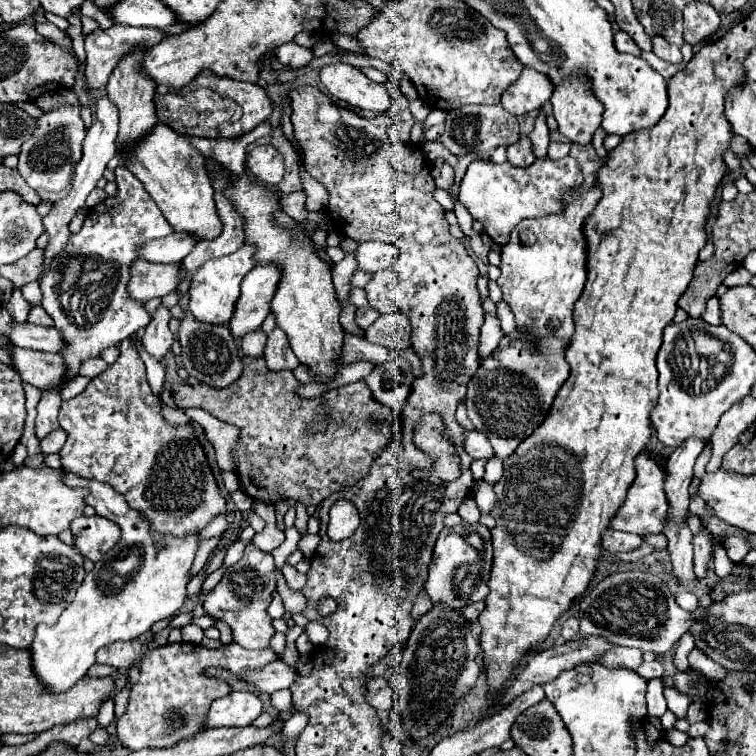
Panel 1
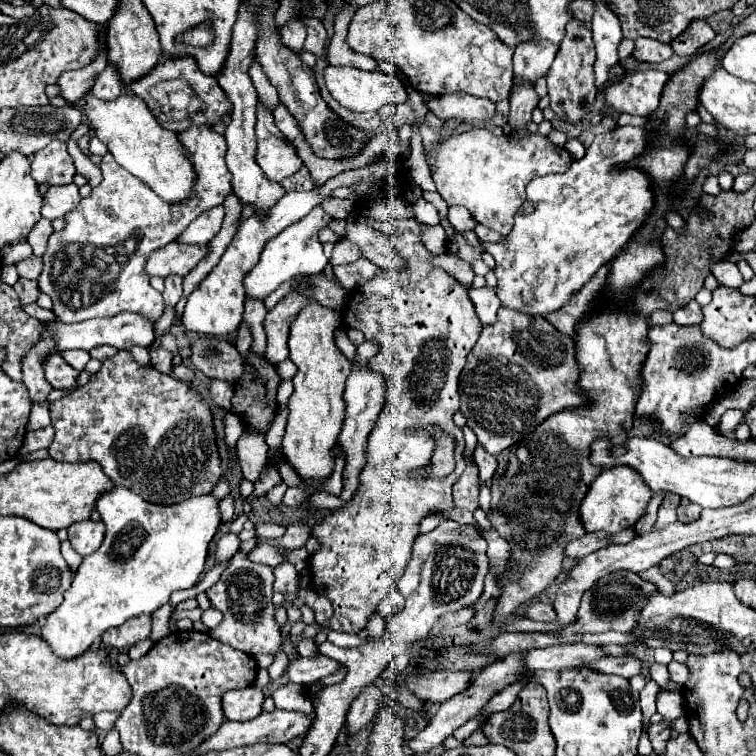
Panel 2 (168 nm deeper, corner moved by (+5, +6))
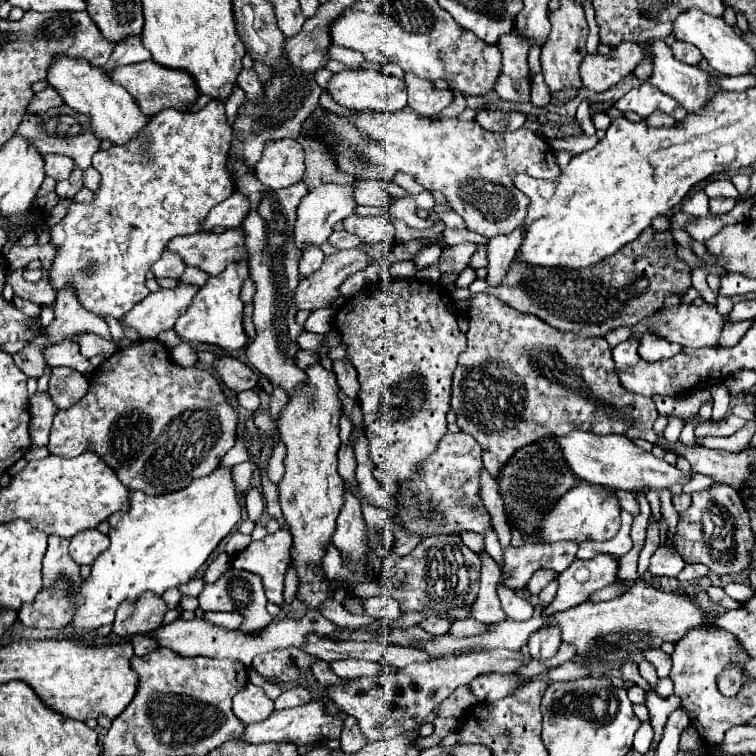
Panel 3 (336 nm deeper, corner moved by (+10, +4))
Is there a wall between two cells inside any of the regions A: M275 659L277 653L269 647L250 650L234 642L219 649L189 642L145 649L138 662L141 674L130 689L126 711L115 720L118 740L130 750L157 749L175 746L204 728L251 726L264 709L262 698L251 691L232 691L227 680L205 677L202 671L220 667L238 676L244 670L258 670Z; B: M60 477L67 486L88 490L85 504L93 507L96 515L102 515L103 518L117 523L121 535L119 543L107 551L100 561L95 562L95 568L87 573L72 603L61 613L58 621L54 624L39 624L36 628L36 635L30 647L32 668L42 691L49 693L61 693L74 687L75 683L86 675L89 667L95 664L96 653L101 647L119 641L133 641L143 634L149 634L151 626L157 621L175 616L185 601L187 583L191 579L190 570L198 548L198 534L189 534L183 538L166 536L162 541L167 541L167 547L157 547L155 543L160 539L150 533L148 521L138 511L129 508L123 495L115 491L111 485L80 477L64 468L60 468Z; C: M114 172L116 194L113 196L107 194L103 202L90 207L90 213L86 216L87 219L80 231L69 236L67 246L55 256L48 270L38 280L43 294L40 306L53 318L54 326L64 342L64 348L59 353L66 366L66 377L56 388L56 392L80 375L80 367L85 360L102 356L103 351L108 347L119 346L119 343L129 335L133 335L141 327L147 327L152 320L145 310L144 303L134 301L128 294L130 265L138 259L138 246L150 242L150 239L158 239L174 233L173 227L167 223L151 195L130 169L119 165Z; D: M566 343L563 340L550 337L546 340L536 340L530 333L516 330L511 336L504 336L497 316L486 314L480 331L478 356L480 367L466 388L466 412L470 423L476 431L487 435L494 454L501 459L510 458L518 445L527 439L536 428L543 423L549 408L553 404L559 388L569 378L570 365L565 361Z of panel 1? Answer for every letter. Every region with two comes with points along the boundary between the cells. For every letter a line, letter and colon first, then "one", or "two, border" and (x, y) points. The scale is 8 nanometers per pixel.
A: two, border (231, 691), (216, 698), (207, 707), (203, 720), (204, 727)
B: one
C: one
D: two, border (503, 335), (491, 353), (481, 361)

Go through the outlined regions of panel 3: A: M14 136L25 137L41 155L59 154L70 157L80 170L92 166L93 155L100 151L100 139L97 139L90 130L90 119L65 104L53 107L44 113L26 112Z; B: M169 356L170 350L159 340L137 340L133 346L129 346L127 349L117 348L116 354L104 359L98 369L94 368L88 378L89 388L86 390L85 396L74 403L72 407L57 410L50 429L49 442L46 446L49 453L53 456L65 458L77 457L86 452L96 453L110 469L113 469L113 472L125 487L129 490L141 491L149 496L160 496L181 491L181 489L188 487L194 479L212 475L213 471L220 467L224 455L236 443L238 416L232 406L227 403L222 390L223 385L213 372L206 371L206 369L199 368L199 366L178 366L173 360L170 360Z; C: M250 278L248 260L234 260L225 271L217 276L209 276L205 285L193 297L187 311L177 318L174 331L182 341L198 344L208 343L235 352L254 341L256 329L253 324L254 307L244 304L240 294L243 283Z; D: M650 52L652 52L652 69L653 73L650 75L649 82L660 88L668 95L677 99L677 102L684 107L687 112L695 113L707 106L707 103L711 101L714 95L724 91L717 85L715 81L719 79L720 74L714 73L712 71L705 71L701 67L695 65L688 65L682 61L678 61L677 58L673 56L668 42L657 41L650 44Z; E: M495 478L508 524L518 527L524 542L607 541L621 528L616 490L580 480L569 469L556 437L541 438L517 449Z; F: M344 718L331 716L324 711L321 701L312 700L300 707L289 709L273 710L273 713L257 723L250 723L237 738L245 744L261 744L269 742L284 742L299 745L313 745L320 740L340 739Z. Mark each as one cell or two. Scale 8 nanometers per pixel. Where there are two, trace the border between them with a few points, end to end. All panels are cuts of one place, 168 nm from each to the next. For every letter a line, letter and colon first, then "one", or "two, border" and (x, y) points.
A: one
B: one
C: two, border (244, 304), (242, 327), (248, 343)
D: one
E: two, border (580, 480), (552, 506), (542, 519), (539, 529), (540, 541)
F: one

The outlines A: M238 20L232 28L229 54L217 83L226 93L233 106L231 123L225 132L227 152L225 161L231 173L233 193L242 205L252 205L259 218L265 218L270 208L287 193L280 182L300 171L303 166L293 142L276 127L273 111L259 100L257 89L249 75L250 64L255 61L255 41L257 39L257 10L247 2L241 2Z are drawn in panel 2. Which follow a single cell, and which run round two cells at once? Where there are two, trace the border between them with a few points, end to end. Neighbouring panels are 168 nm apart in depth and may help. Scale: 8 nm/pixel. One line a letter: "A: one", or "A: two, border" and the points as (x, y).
A: two, border (259, 100), (255, 105), (255, 163), (268, 179), (279, 183)

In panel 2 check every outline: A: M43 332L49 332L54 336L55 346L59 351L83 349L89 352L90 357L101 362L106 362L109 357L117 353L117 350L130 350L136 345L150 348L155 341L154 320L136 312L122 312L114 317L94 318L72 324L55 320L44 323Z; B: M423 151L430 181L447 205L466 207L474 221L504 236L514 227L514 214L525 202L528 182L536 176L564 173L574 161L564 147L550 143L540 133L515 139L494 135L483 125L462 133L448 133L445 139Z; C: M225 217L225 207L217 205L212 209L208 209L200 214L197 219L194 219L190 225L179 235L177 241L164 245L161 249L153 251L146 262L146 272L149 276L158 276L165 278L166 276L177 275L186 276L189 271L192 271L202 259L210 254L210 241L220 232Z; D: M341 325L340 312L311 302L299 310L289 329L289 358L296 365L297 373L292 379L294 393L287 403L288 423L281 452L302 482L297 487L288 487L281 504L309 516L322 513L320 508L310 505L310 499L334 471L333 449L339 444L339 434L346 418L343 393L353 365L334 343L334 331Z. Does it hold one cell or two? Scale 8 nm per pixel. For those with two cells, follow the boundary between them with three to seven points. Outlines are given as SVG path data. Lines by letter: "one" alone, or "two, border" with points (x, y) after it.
A: two, border (117, 349), (110, 344), (100, 344), (89, 352)
B: one
C: two, border (176, 241), (187, 244), (208, 244)
D: one

